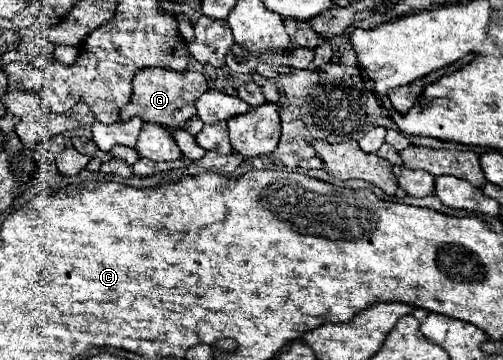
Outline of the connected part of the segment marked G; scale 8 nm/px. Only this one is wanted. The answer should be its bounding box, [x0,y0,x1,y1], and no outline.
[120,68,208,128]

